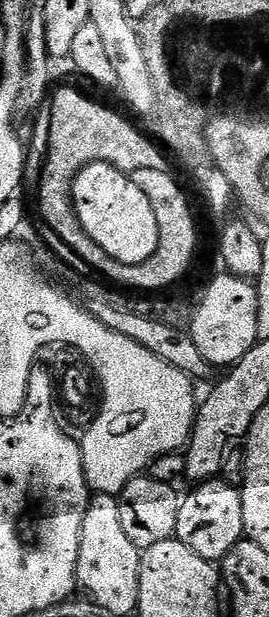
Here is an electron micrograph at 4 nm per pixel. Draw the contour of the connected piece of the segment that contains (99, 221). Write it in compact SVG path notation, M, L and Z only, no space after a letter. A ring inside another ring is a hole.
M101 162L82 168L82 172L78 172L72 185L72 208L78 216L80 228L85 230L90 240L94 240L94 244L102 248L102 252L106 252L115 262L129 266L142 264L150 260L150 256L154 256L158 248L158 220L154 220L154 208L150 208L150 200L146 200L146 192L142 192L142 188L134 184L134 180L123 170L115 170L110 164Z

